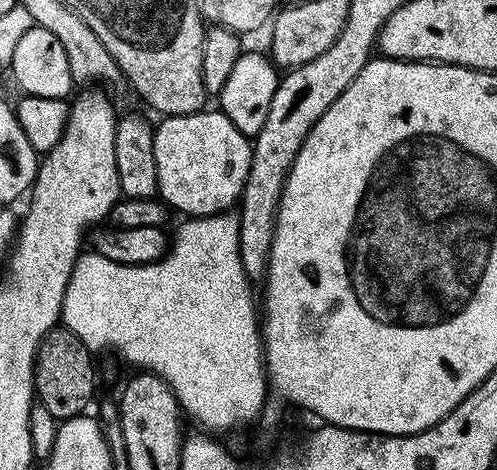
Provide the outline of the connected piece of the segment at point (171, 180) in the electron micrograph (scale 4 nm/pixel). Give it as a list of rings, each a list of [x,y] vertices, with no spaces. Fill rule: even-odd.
[[[198,111],[196,113],[184,113],[178,117],[172,115],[166,116],[165,121],[160,126],[156,126],[153,142],[155,143],[155,161],[159,167],[159,187],[157,192],[159,194],[160,200],[167,203],[167,205],[175,210],[179,209],[181,212],[185,213],[183,215],[201,215],[206,211],[212,210],[220,201],[233,201],[236,202],[241,196],[241,192],[245,189],[245,184],[247,183],[249,172],[251,171],[253,163],[253,146],[251,144],[250,138],[248,136],[242,136],[241,132],[236,129],[235,123],[231,121],[228,117],[224,115],[221,111],[215,111],[215,113],[205,113],[206,111]],[[233,165],[237,165],[237,177],[229,177],[229,172],[232,171]]]

